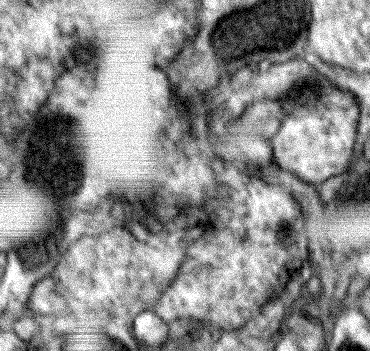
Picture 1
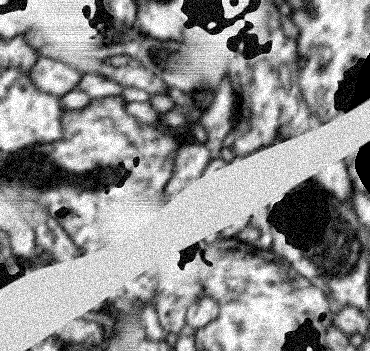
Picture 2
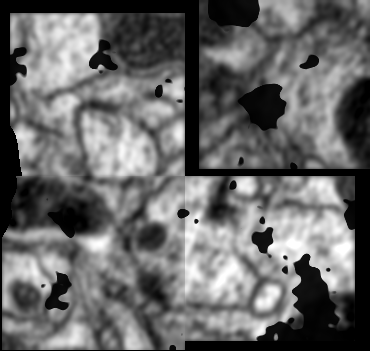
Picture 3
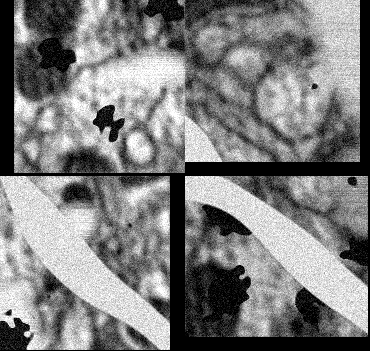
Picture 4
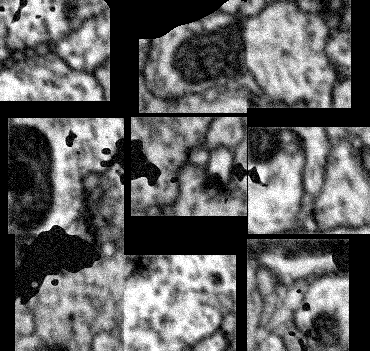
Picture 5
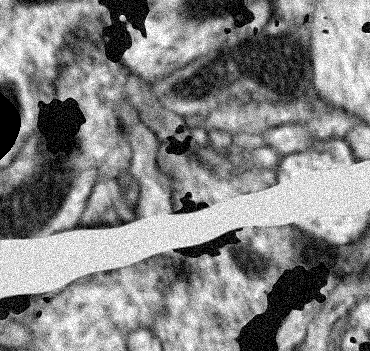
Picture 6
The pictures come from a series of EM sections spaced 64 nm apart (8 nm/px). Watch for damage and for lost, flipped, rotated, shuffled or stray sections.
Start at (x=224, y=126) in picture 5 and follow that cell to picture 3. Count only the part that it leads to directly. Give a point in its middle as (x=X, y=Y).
(x=151, y=111)

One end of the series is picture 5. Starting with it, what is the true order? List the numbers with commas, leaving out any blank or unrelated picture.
5, 1, 4, 3, 6, 2

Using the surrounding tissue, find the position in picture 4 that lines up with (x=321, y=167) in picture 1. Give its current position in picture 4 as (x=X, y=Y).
(x=297, y=128)

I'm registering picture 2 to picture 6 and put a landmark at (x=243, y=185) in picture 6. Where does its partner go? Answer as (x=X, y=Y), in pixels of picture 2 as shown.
(x=99, y=136)

